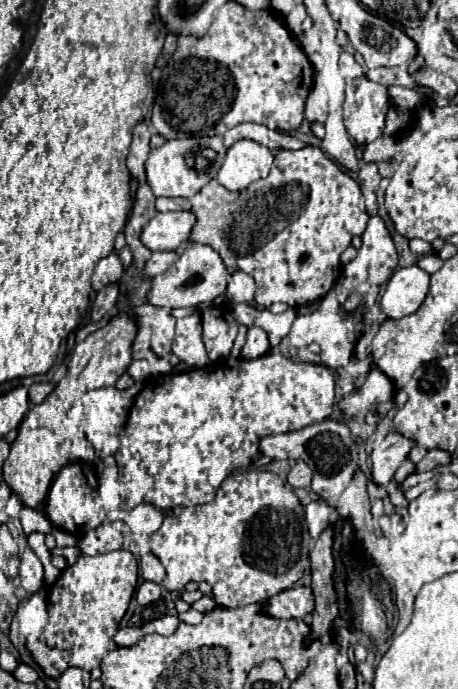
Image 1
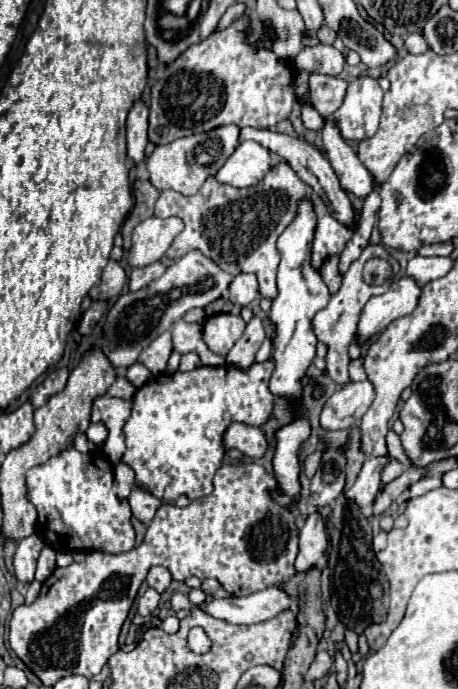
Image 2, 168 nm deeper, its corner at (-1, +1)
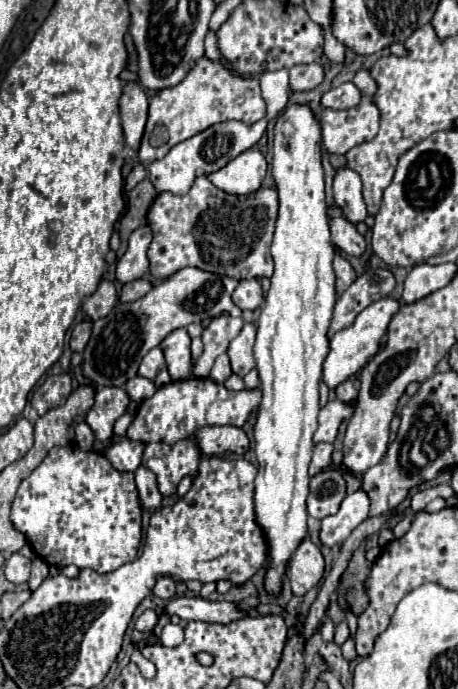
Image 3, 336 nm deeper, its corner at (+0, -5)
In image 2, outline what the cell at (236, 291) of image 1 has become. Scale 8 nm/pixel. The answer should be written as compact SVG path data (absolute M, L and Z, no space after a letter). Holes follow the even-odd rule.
M239 273L229 285L229 299L237 305L249 305L259 297L257 277L253 273Z

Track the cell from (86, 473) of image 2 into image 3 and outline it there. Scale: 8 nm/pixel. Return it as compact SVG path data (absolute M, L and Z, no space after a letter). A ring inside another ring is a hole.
M74 443L52 447L46 459L22 481L12 505L12 523L26 535L34 553L48 565L60 569L72 563L80 569L90 567L98 573L114 571L136 559L142 539L142 509L138 503L134 473L116 473L102 453L80 451Z

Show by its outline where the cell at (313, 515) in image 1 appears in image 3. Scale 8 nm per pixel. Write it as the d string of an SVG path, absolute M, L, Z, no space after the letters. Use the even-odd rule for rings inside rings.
M306 537L298 549L294 551L290 565L288 565L288 579L292 585L294 595L306 595L312 587L320 583L324 575L324 557L320 547Z

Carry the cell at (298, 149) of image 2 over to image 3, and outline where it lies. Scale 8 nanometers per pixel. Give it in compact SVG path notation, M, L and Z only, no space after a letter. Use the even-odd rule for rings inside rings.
M330 205L328 207L328 221L330 221L330 233L332 233L332 243L350 253L350 255L362 255L366 249L366 241L364 237L358 233L356 225L350 223L342 209L338 205Z

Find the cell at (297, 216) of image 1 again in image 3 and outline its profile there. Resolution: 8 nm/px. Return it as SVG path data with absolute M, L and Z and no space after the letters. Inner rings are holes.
M198 177L192 185L192 189L186 195L172 195L172 193L160 193L156 201L152 203L152 209L148 211L148 223L152 231L156 233L150 249L150 273L154 277L170 277L182 267L200 267L204 271L236 277L240 279L262 279L272 277L274 261L270 255L270 243L274 235L278 219L278 191L276 187L260 187L256 193L250 195L228 195L214 187L208 177Z

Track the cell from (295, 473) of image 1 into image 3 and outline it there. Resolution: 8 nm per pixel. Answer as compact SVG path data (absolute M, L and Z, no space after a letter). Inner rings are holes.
M330 443L314 445L314 455L312 455L312 463L310 463L310 477L320 473L322 469L330 467L330 463L332 463L332 445Z

